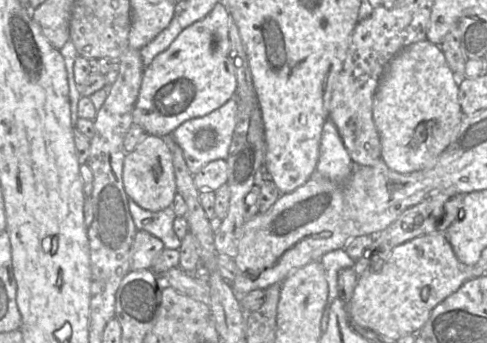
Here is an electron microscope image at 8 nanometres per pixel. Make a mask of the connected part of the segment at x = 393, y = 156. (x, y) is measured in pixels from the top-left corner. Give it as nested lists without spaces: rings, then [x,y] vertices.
[[[425,39],[403,48],[387,65],[373,100],[373,118],[380,135],[381,158],[401,174],[431,167],[456,138],[464,114],[459,102],[459,78],[454,75],[440,46]]]

